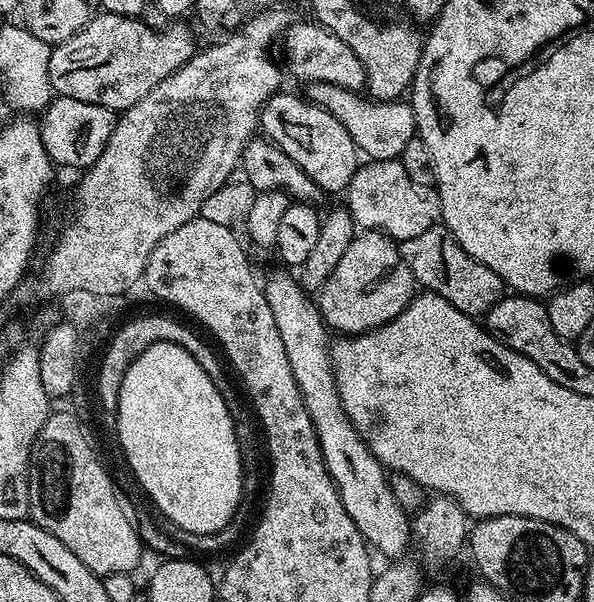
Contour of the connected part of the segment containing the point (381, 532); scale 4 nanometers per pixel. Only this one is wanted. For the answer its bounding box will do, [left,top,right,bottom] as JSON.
[263,272,410,556]

